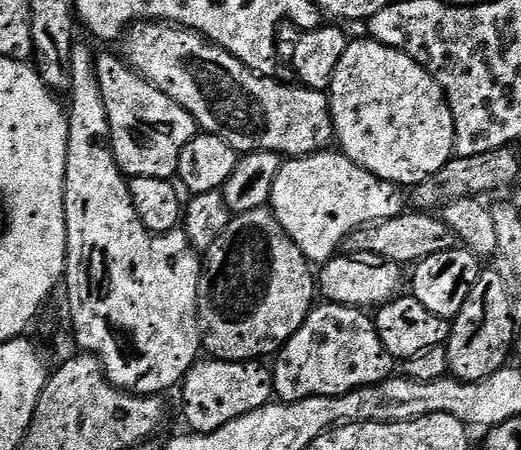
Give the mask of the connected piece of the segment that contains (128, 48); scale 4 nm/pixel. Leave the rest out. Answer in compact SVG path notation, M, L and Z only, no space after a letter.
M143 20L134 23L126 31L121 46L121 53L128 59L131 70L164 92L164 96L176 100L180 108L193 116L199 131L219 134L239 155L272 152L287 159L304 158L307 154L327 149L335 141L334 121L330 119L330 99L323 91L309 90L301 84L285 86L282 82L273 82L273 77L254 73L243 62L236 60L236 56L205 41L201 34L192 30L184 30L181 26L171 26L165 22Z

